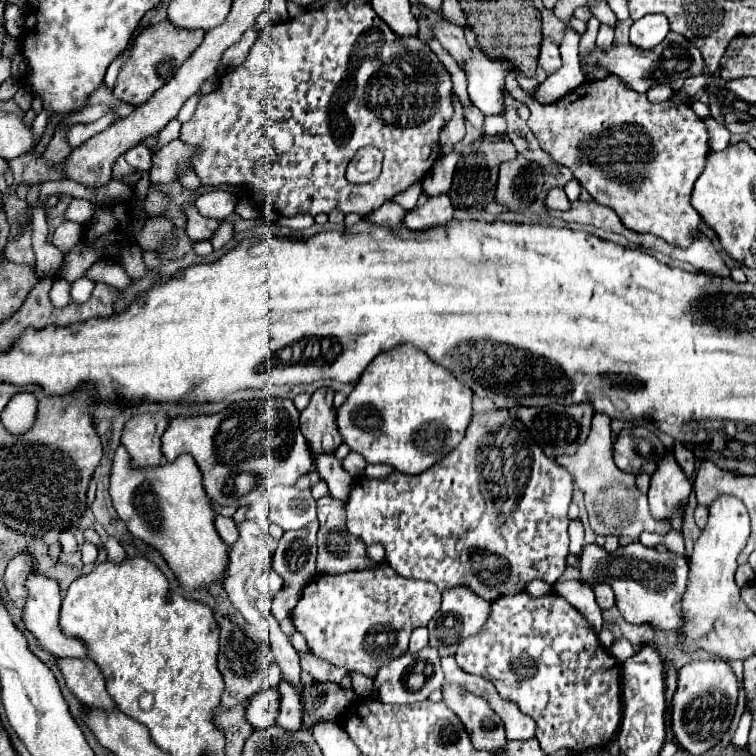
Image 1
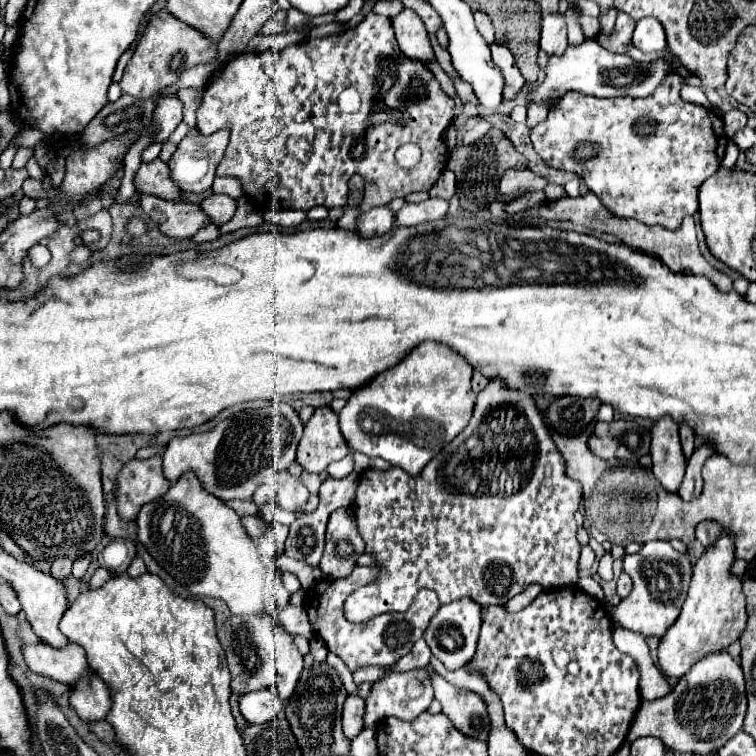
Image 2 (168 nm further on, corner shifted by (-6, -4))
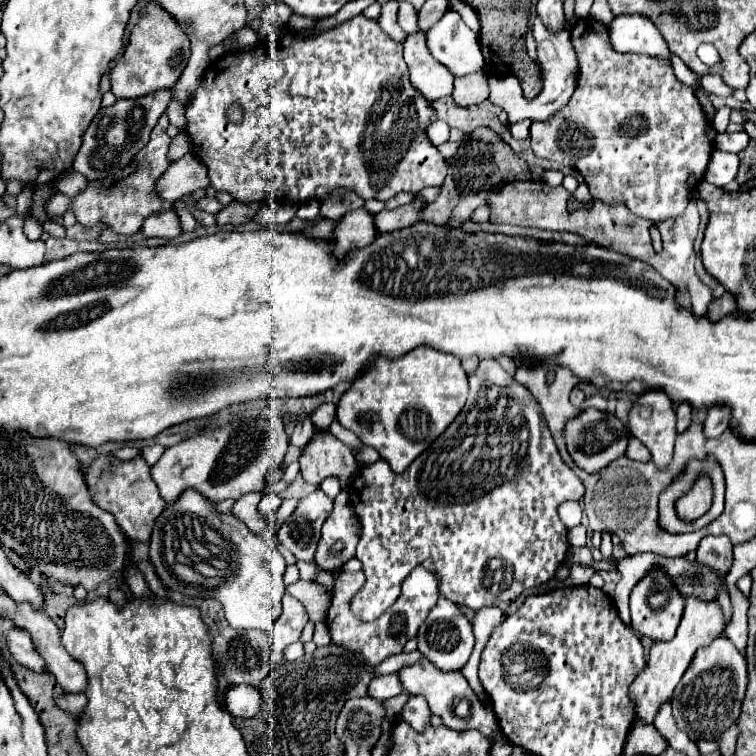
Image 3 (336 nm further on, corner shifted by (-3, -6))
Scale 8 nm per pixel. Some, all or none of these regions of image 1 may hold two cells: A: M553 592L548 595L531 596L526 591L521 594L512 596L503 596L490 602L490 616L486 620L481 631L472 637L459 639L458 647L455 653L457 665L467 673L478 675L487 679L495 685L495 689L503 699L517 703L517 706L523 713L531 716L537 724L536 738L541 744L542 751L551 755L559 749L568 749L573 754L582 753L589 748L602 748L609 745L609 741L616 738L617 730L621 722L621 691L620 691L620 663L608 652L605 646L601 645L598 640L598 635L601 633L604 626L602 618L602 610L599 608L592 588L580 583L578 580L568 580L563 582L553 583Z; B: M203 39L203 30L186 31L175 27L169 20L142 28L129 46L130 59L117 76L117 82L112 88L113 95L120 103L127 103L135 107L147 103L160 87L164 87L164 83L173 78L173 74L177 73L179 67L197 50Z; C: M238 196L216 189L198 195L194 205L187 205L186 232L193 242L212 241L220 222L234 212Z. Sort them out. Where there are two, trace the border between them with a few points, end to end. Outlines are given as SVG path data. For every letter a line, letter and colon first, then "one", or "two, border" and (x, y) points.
A: two, border (553, 592), (568, 601), (597, 636)
B: one
C: two, border (194, 205), (201, 215), (215, 218), (219, 222)

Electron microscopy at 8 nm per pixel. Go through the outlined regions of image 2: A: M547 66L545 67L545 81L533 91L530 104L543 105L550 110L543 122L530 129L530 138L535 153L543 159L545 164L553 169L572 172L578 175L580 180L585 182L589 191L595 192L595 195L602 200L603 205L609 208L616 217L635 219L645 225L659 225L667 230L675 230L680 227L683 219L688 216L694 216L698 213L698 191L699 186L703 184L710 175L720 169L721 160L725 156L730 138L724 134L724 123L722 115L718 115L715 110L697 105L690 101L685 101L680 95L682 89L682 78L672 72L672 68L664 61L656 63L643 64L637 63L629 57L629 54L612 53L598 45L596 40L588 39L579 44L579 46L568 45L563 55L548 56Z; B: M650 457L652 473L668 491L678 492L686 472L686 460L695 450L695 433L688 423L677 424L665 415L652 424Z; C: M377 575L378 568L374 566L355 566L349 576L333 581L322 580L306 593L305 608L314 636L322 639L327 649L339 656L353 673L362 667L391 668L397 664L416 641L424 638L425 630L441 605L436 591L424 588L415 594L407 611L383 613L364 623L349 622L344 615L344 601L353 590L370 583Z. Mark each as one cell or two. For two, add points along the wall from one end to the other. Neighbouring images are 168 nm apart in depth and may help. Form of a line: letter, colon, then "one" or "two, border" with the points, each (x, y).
A: two, border (671, 72), (646, 96), (600, 97), (571, 90), (550, 110)
B: two, border (680, 424), (678, 427), (679, 442), (685, 460)
C: one

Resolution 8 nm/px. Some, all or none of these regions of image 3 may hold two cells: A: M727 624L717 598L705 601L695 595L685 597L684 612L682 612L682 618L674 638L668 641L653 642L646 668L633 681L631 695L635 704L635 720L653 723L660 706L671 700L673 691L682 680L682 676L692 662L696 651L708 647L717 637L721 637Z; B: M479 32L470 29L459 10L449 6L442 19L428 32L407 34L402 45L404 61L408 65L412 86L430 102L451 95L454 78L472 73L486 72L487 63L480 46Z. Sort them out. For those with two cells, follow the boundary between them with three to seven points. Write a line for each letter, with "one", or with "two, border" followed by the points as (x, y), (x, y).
A: one
B: two, border (425, 32), (425, 40), (429, 52), (455, 76)

